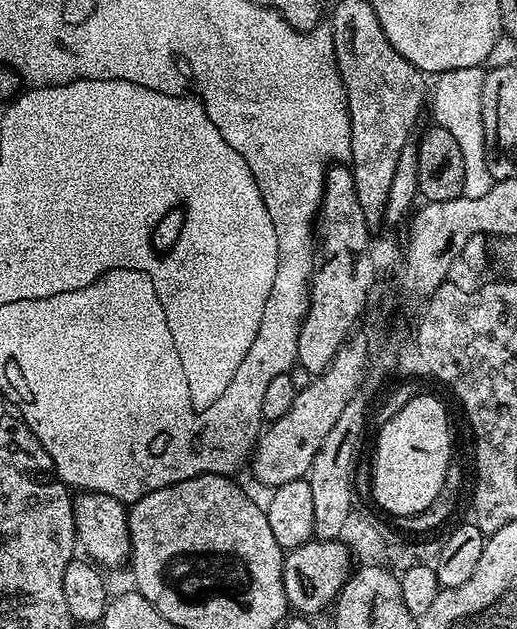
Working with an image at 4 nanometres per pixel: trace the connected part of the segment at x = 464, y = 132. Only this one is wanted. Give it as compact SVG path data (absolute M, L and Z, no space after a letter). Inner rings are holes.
M482 67L468 69L452 69L441 72L438 79L433 80L432 90L428 95L428 111L434 114L433 122L439 127L448 129L460 145L460 153L464 157L464 189L463 195L468 197L484 197L496 180L486 164L486 146L484 145L484 117L480 109L480 97L484 93L484 77L486 71Z

